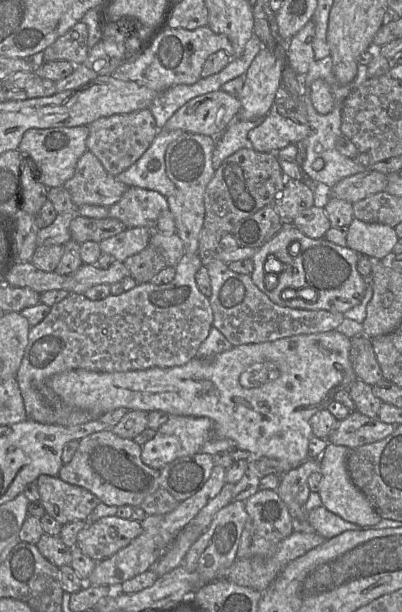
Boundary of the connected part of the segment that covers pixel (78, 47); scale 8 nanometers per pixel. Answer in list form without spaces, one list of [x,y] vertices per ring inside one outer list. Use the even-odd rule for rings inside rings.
[[[79,21],[43,51],[44,62],[65,60],[83,64],[89,53],[87,40],[87,25]]]

